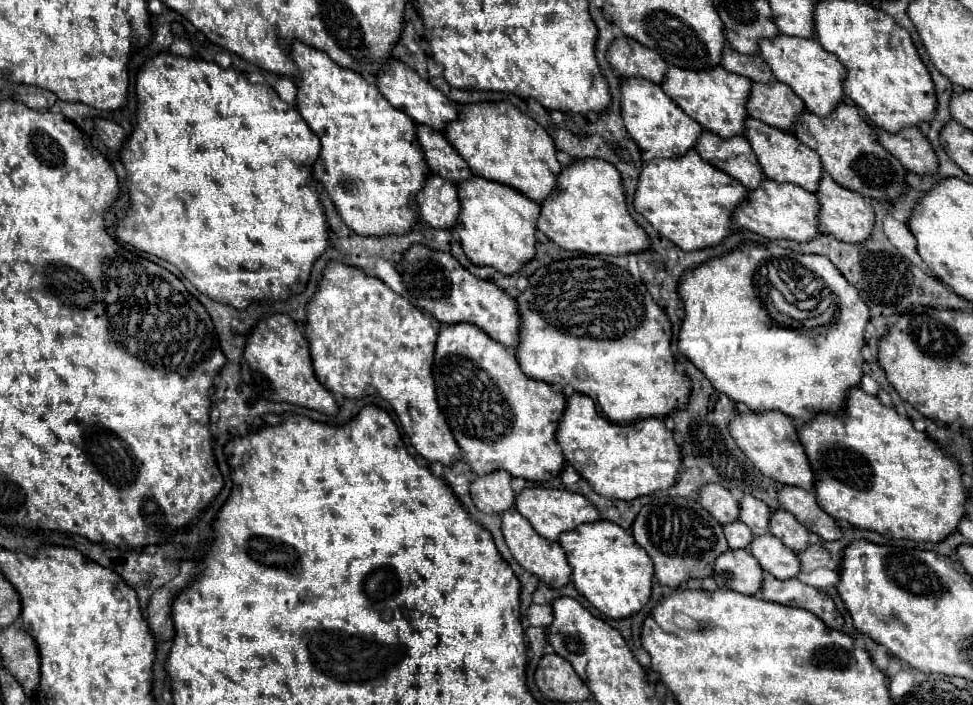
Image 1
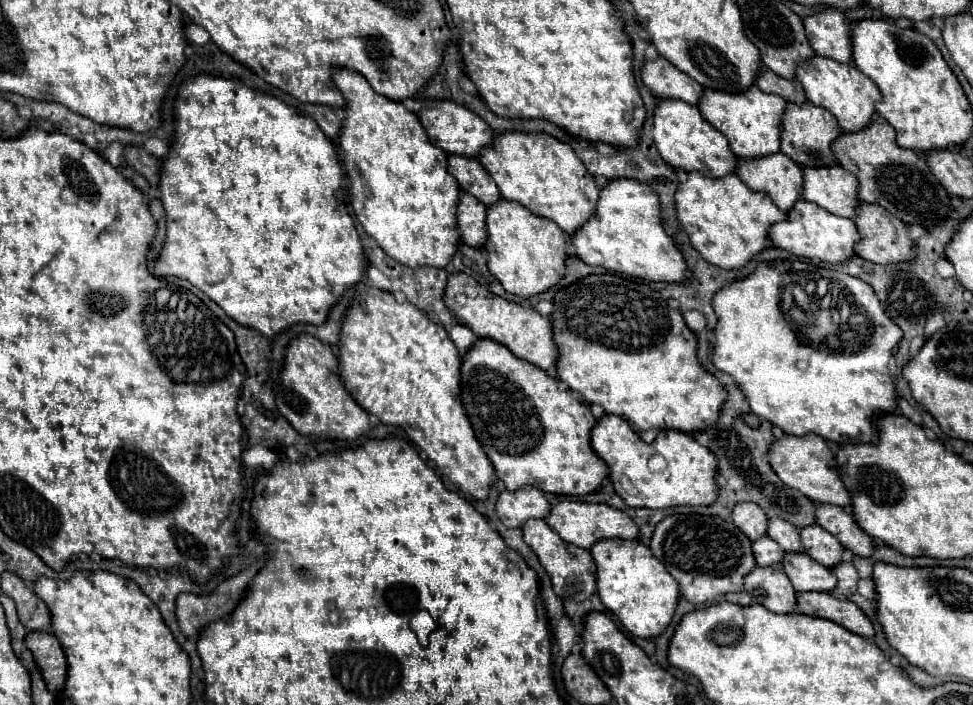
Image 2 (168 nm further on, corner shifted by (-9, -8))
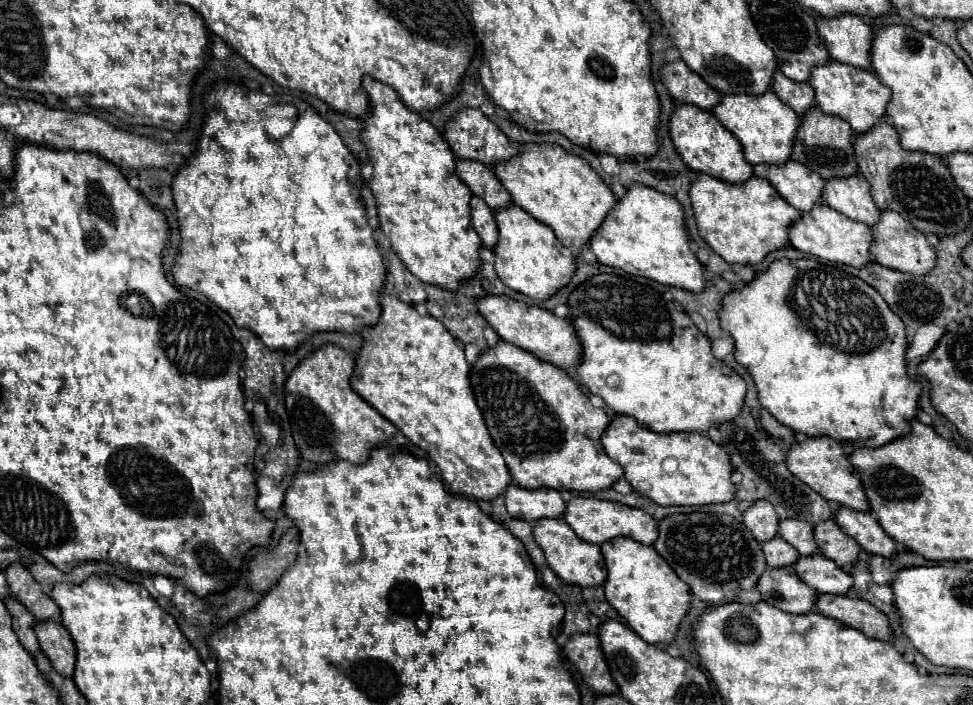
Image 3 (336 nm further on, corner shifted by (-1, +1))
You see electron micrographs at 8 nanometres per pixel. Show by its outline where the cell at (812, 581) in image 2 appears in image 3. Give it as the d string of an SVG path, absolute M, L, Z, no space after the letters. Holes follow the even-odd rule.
M820 553L800 557L794 569L802 577L802 581L806 581L818 593L846 595L854 587L852 577L846 571L842 571L834 561L830 561Z

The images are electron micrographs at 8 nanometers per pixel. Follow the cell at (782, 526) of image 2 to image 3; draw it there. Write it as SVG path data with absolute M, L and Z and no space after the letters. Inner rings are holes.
M784 519L780 521L780 537L788 541L802 557L812 555L818 551L818 545L814 541L814 525L808 521L798 521L798 519Z

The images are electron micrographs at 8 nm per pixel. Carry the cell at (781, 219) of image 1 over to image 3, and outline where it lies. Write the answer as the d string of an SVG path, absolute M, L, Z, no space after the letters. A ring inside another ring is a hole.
M816 205L810 213L802 213L802 219L790 227L790 245L794 249L814 255L818 259L836 261L850 267L862 267L874 261L870 255L872 241L874 241L874 235L868 225L852 221L850 217L834 211L828 205Z

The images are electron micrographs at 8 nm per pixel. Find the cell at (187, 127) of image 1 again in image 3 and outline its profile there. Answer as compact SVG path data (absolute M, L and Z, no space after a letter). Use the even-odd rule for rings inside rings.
M216 83L210 95L204 97L204 105L208 117L202 129L198 151L188 159L190 165L184 165L176 173L172 183L180 235L182 235L182 251L174 267L176 283L208 297L214 305L224 309L238 327L254 331L262 339L262 343L274 351L286 351L286 353L296 351L304 341L308 341L316 333L324 333L324 331L356 333L376 325L382 313L380 293L386 283L386 267L378 243L374 239L374 227L370 225L370 219L366 215L366 205L362 199L364 179L360 173L358 159L336 135L334 127L328 121L324 121L318 115L318 111L302 99L294 99L294 97L288 99L284 95L268 97L260 91L250 91L248 87L238 83Z

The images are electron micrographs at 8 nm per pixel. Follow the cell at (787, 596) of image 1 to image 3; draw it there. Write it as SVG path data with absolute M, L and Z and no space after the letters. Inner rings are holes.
M820 595L816 611L826 617L838 619L850 627L862 629L862 633L870 637L892 641L892 629L888 617L868 601L842 595Z

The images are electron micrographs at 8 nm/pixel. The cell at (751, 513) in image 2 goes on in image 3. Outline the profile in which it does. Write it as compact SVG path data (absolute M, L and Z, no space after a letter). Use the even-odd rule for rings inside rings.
M758 501L744 513L744 525L754 533L754 537L764 543L778 537L780 517L768 501Z

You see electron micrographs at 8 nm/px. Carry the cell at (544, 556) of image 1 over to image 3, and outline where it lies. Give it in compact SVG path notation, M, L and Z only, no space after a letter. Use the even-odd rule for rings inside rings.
M562 517L536 521L534 537L536 537L536 543L542 547L546 561L552 567L552 571L560 579L564 579L566 583L572 583L572 585L578 585L584 589L584 587L602 585L606 581L606 567L604 567L604 557L602 557L600 545L582 541Z

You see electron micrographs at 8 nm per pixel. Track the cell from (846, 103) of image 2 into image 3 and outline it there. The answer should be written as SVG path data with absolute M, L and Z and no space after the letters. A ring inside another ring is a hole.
M838 61L814 67L810 85L816 91L818 109L822 109L828 115L842 117L852 125L856 133L870 131L876 125L876 121L880 121L886 115L886 107L892 99L892 91L872 71L862 71Z

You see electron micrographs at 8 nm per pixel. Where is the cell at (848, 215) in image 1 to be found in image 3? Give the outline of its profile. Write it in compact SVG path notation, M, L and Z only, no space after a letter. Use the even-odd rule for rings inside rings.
M882 211L882 217L878 225L872 227L874 231L874 243L872 243L872 257L876 263L896 269L902 273L914 273L914 275L926 275L936 265L936 249L928 243L926 235L920 233L906 221L900 213L894 211Z

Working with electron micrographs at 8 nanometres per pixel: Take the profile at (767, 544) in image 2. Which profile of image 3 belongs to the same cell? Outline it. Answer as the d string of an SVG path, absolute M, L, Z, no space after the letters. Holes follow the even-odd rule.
M774 537L774 541L762 543L762 549L770 567L790 567L800 559L800 553L794 551L794 547L782 537Z

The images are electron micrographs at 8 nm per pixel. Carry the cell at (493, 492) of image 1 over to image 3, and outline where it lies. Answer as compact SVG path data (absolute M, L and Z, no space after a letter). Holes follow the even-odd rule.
M508 485L506 489L506 509L512 517L524 521L540 521L544 517L562 517L566 501L554 489L522 489L518 485Z

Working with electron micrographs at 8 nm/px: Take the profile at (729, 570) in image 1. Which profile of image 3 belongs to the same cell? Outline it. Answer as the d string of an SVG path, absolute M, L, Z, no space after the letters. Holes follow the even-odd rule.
M792 567L782 569L766 569L762 581L758 581L756 589L762 593L764 601L794 615L810 613L816 609L818 593L808 587Z

